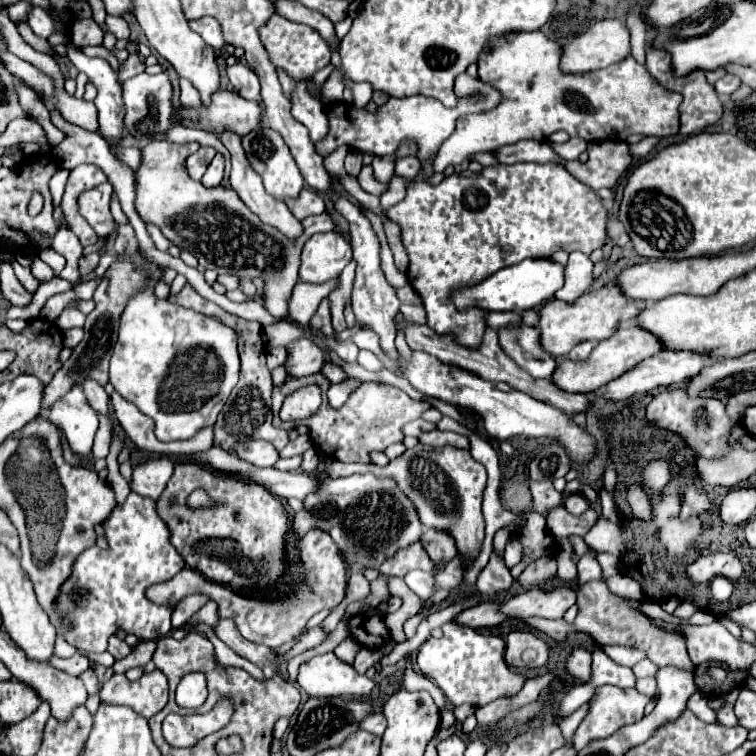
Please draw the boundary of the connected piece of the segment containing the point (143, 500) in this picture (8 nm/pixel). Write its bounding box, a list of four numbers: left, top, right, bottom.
[58,494,186,652]

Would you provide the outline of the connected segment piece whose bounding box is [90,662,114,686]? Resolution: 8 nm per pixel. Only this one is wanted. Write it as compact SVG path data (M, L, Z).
M90 662L90 668L94 670L94 674L96 674L96 678L98 678L98 684L100 684L100 686L102 686L106 680L110 680L110 676L114 674L114 672L112 672L112 668L106 668L106 666L96 664L96 662Z

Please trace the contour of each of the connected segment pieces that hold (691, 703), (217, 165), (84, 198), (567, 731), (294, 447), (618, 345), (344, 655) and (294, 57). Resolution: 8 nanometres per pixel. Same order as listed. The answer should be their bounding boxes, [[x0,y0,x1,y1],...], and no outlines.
[[687,691,716,723],[202,154,224,186],[78,182,118,236],[558,704,588,746],[280,434,312,458],[552,322,662,394],[334,638,358,664],[260,14,330,80]]

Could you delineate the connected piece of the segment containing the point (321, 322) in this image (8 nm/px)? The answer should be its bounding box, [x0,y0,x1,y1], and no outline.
[310,298,334,336]

